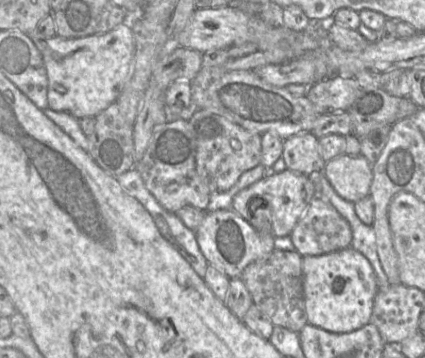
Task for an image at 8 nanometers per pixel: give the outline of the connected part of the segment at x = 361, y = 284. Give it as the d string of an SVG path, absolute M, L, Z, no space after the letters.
M352 247L302 259L303 290L308 324L333 333L349 333L370 323L373 302L379 290L374 270L368 259Z

